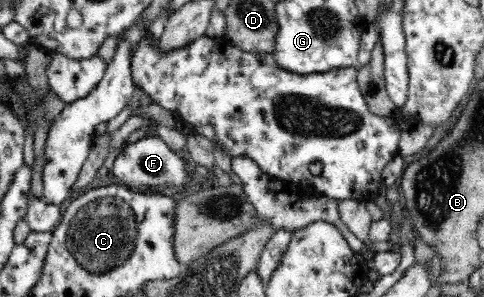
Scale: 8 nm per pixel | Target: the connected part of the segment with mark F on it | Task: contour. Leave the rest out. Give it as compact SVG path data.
M145 136L137 142L127 144L115 157L113 164L113 175L116 184L125 184L131 190L145 193L151 186L159 187L168 185L169 188L181 186L189 179L183 160L177 156L176 151L171 149L168 144L155 136Z

